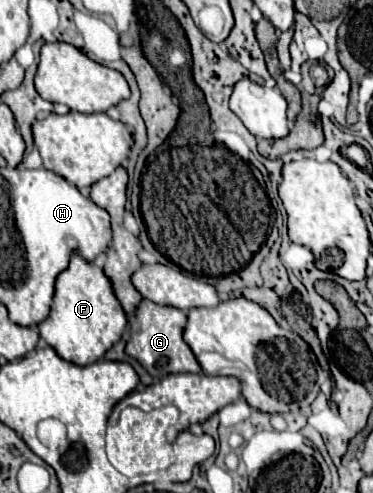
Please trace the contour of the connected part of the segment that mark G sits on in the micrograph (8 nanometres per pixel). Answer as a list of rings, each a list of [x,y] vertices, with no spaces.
[[[143,300],[131,318],[131,338],[127,342],[125,352],[133,356],[155,380],[161,380],[169,374],[179,372],[201,372],[199,362],[195,360],[191,348],[183,340],[183,328],[185,328],[187,316],[183,310],[171,308],[171,306],[159,306],[151,300]]]

